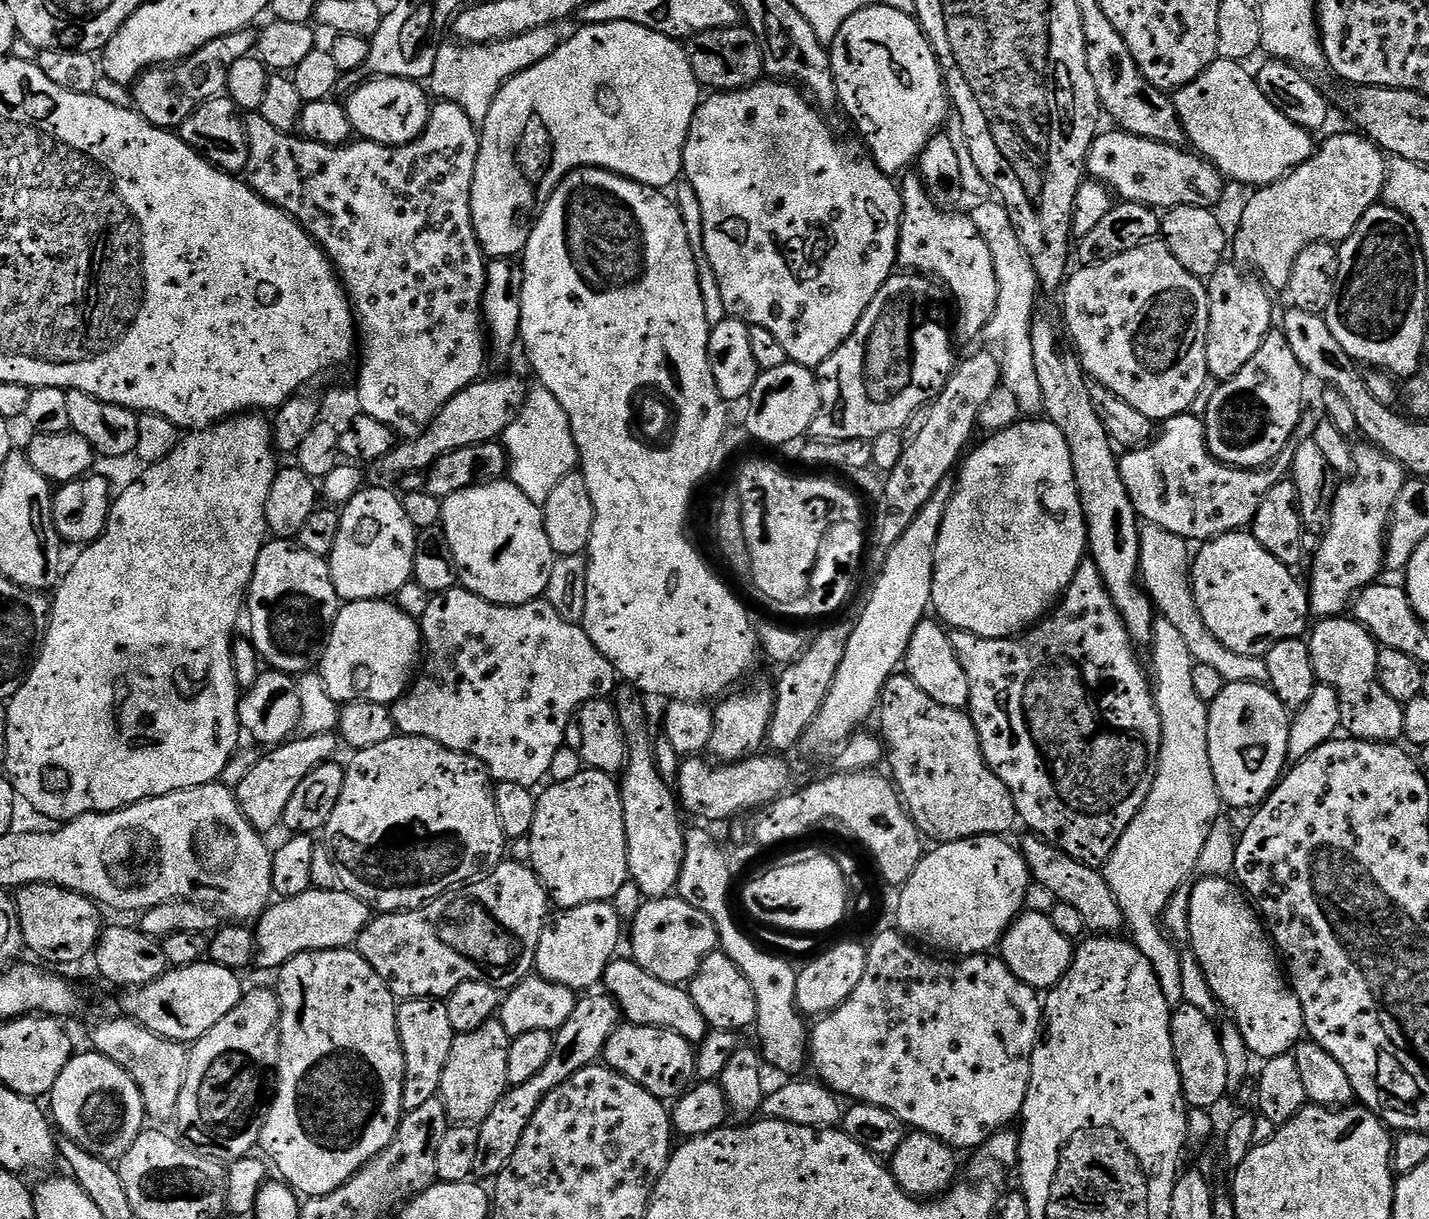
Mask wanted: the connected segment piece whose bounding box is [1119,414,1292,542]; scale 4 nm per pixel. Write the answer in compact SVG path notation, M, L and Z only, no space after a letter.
M1191 414L1172 416L1169 420L1163 421L1161 428L1164 429L1161 432L1159 429L1155 438L1147 441L1143 446L1125 451L1119 457L1122 482L1141 521L1181 536L1187 542L1194 542L1194 540L1203 542L1227 532L1247 529L1252 523L1254 514L1258 514L1258 506L1262 506L1262 497L1266 494L1266 490L1270 490L1270 486L1287 477L1292 466L1292 452L1288 450L1278 454L1278 458L1267 465L1266 470L1232 468L1216 460L1208 449L1204 421L1198 416Z

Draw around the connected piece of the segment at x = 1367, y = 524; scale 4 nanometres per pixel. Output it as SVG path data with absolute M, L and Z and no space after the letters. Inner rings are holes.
M1360 442L1353 447L1352 471L1347 478L1339 481L1330 508L1330 522L1323 536L1319 537L1316 557L1312 560L1312 577L1306 580L1311 615L1316 618L1342 616L1349 611L1350 605L1359 596L1360 591L1369 584L1377 583L1379 572L1385 571L1385 539L1388 523L1398 501L1398 494L1406 481L1404 467L1390 457L1383 449L1369 442Z

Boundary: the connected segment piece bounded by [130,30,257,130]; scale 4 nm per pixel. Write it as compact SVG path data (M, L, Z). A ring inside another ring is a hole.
M252 30L231 32L202 46L185 60L177 60L140 73L130 88L135 111L154 126L179 129L180 124L186 122L186 118L190 118L190 114L194 114L198 106L202 106L202 102L221 95L227 89L230 66L234 66L238 58L253 55L256 37L257 33Z

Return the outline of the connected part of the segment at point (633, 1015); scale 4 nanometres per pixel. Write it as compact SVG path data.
M631 958L620 959L613 959L608 965L602 984L603 987L608 987L605 988L607 995L620 1005L621 1017L630 1024L665 1028L686 1038L692 1045L699 1046L707 1038L710 1029L698 1006L694 1006L694 998L690 998L687 987L667 984L654 978L654 974L642 970L642 966L638 966Z

